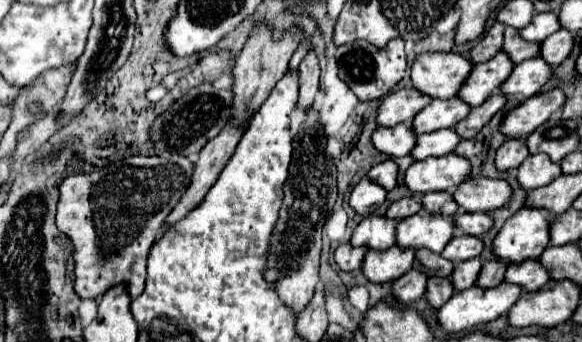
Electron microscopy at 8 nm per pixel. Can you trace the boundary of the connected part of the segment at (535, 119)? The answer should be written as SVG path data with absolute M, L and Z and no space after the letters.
M552 89L546 93L532 95L506 115L506 119L500 123L500 131L506 137L528 139L528 135L532 135L536 127L546 123L554 113L560 113L564 101L566 95L562 89Z

